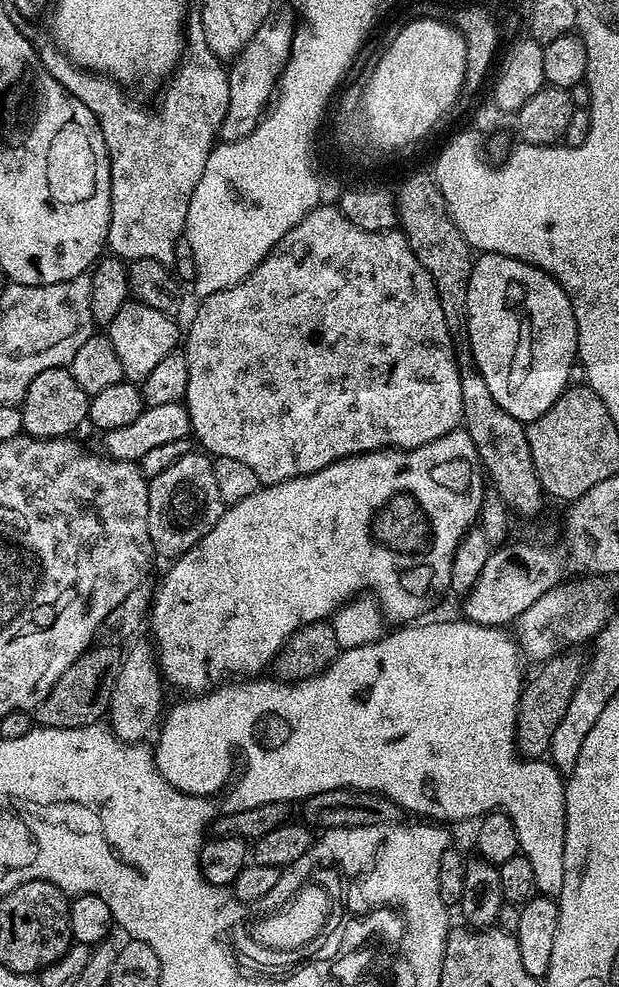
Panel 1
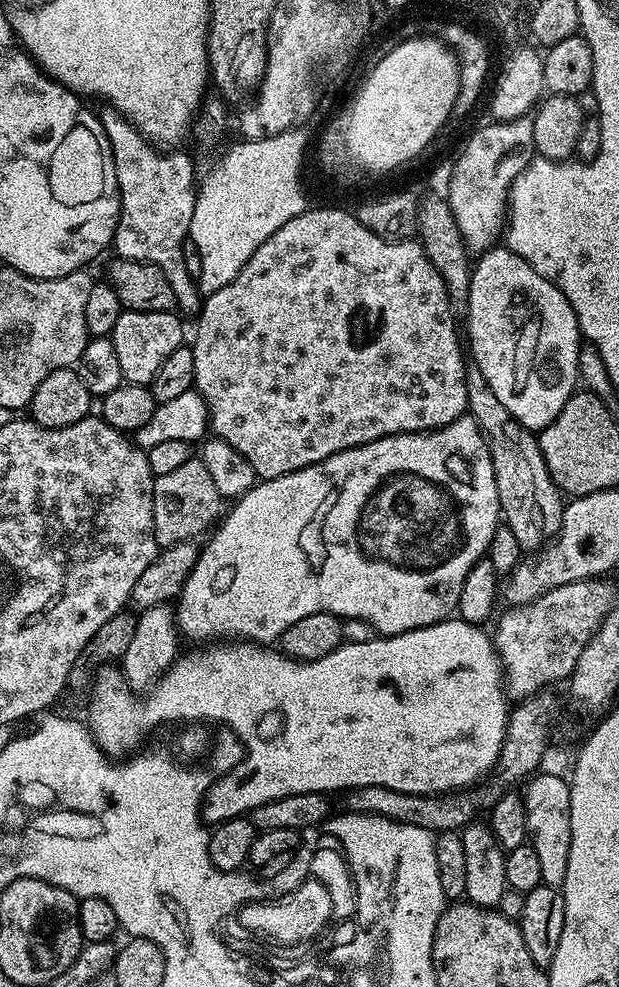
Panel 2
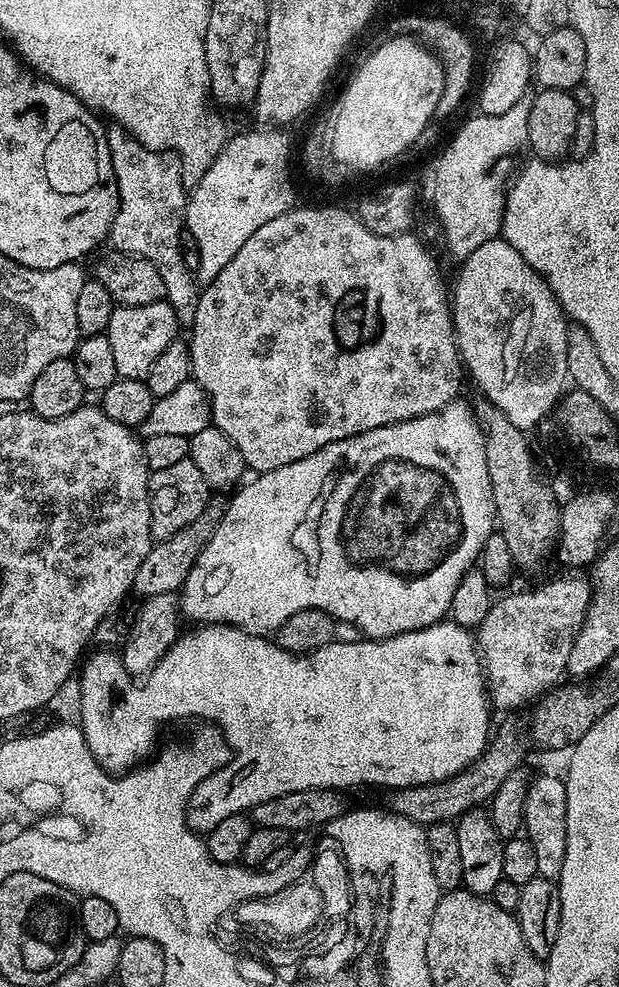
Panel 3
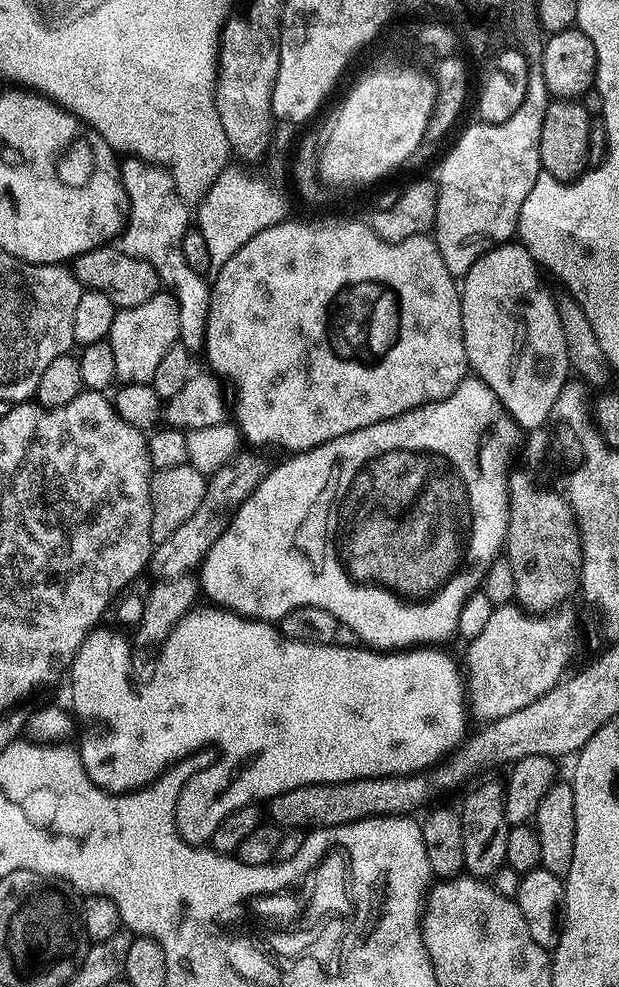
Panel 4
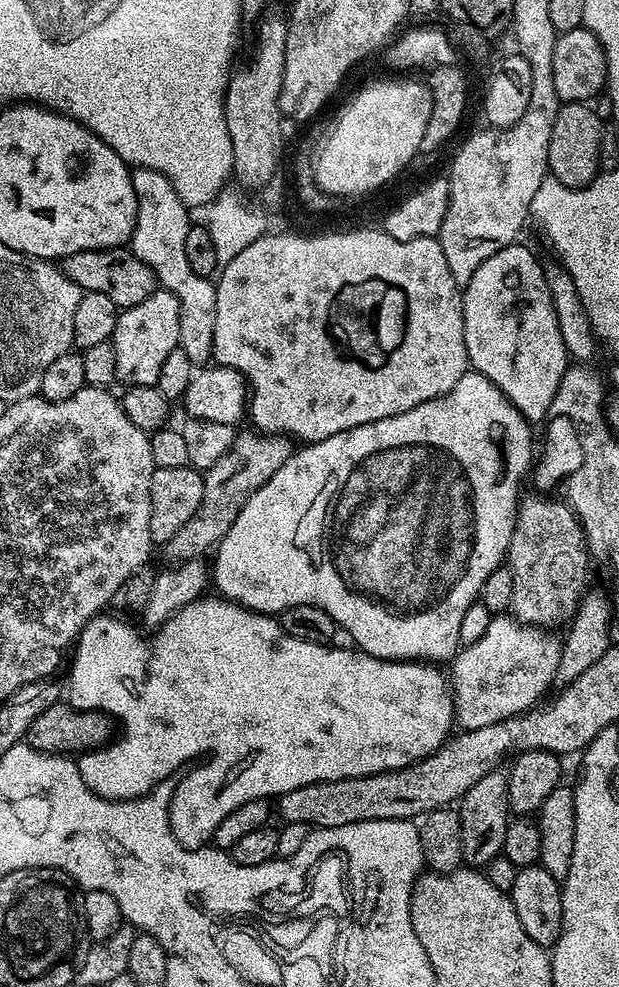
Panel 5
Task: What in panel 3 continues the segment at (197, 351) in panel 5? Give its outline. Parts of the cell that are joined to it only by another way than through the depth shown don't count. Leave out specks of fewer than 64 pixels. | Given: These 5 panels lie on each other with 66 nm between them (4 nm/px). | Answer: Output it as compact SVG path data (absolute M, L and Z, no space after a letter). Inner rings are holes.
M119 126L109 127L107 134L114 178L120 195L120 208L116 211L110 233L111 247L115 251L152 262L165 283L168 305L180 319L181 325L191 326L198 285L193 269L188 268L184 261L182 233L186 228L184 210L188 207L189 193L186 191L180 160L175 154L151 152Z

